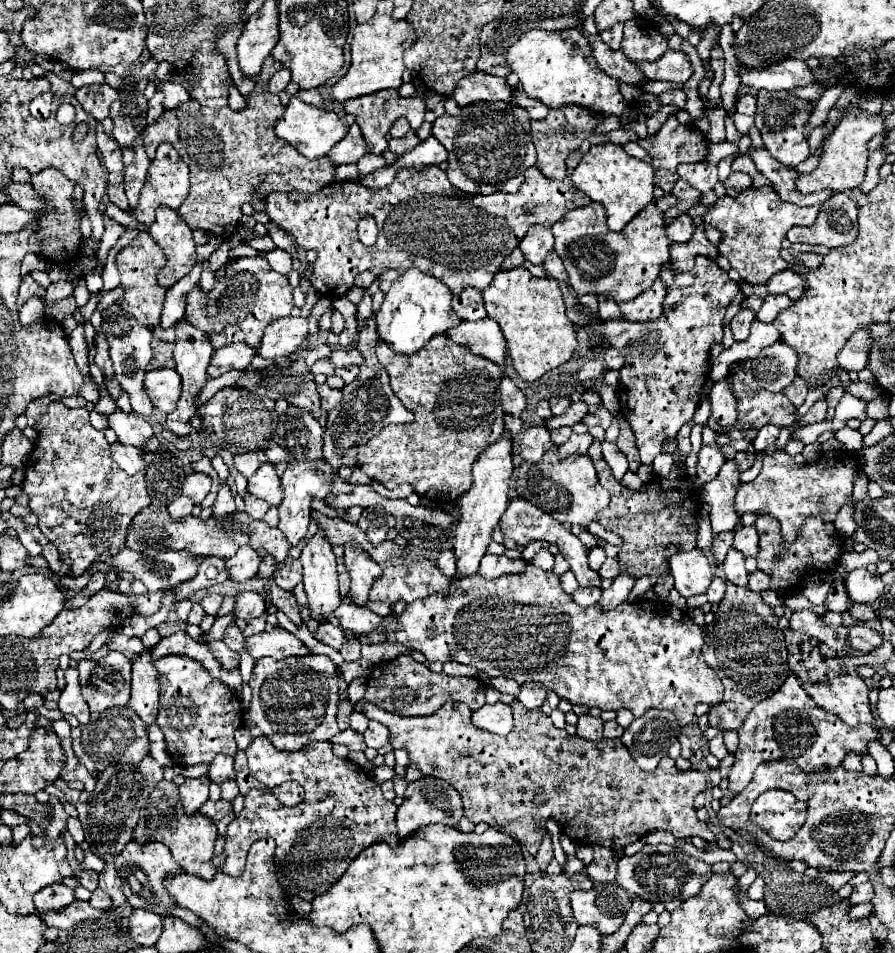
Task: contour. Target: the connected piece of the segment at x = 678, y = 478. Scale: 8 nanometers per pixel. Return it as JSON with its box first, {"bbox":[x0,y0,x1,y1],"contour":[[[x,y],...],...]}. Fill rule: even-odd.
{"bbox":[588,441,700,585],"contour":[[[594,441],[590,445],[588,457],[594,461],[600,485],[606,487],[610,493],[608,507],[600,511],[594,519],[608,531],[620,535],[624,541],[618,547],[618,557],[616,557],[620,561],[620,573],[630,575],[634,579],[648,575],[652,585],[656,585],[660,577],[670,573],[668,555],[666,555],[668,545],[678,545],[682,551],[690,551],[696,547],[698,513],[700,513],[698,489],[690,485],[688,477],[682,475],[680,467],[676,465],[668,475],[656,477],[650,483],[642,485],[638,491],[632,491],[620,485],[612,477],[612,471],[608,469],[608,463],[600,453],[600,441]]]}

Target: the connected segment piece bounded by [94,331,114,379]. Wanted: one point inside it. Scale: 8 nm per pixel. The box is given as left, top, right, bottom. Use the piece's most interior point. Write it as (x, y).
(102, 359)

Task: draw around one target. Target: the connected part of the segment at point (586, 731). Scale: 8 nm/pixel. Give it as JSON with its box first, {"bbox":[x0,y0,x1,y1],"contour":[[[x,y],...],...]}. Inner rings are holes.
{"bbox":[576,715,604,741],"contour":[[[582,715],[578,717],[576,723],[576,735],[588,741],[598,741],[602,739],[602,725],[604,721],[600,717],[592,717],[592,715]]]}

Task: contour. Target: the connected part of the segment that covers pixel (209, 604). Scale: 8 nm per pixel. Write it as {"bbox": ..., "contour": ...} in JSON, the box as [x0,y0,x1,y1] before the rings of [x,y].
{"bbox":[202,595,222,617],"contour":[[[208,595],[208,597],[204,597],[202,599],[202,607],[204,607],[204,611],[208,613],[208,615],[212,615],[212,617],[216,617],[218,615],[218,609],[222,607],[222,595]]]}

